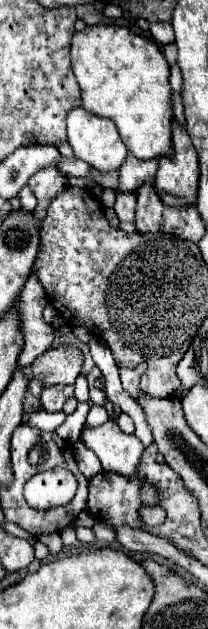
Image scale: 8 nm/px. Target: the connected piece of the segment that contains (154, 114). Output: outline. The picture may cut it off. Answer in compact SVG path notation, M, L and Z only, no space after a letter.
M91 25L75 32L71 64L81 88L81 106L115 122L129 152L141 160L171 154L169 64L157 44L117 25Z

